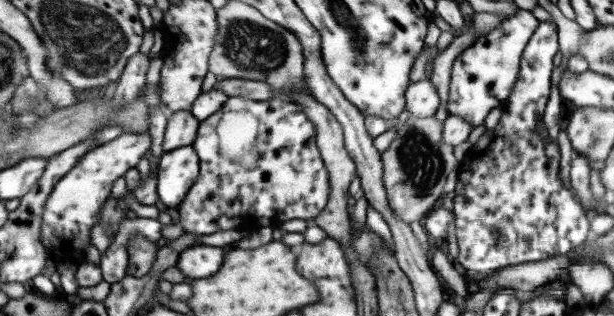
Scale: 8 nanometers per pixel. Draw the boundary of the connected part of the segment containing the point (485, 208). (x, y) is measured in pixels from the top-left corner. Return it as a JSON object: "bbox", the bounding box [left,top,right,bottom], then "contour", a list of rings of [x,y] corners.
{"bbox":[452,19,590,287],"contour":[[[549,19],[548,21],[538,20],[537,28],[535,28],[521,53],[517,81],[515,81],[513,85],[506,106],[501,106],[499,123],[495,124],[491,129],[485,129],[484,133],[477,138],[477,141],[468,148],[458,165],[457,182],[454,188],[455,196],[453,197],[452,205],[454,231],[458,248],[458,255],[454,264],[462,273],[464,281],[466,281],[466,283],[472,283],[474,287],[479,286],[483,280],[487,280],[487,277],[491,276],[493,272],[497,272],[498,268],[545,260],[552,256],[571,251],[572,248],[577,248],[577,246],[580,246],[585,240],[587,230],[590,228],[590,217],[584,212],[582,205],[571,196],[571,193],[564,187],[564,184],[562,184],[562,180],[557,176],[557,171],[559,170],[559,149],[556,148],[556,141],[551,141],[548,136],[543,139],[539,137],[537,133],[533,133],[533,127],[537,124],[537,120],[541,118],[543,108],[545,108],[545,102],[547,102],[547,97],[549,96],[550,76],[553,70],[553,64],[551,62],[553,62],[553,56],[557,54],[558,49],[557,31],[553,19]]]}

